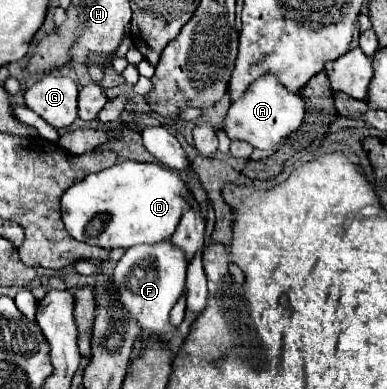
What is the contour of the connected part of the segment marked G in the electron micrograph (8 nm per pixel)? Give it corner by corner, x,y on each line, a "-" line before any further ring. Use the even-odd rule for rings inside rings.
44,75
24,95
26,105
52,127
68,127
76,119
78,87
70,77

